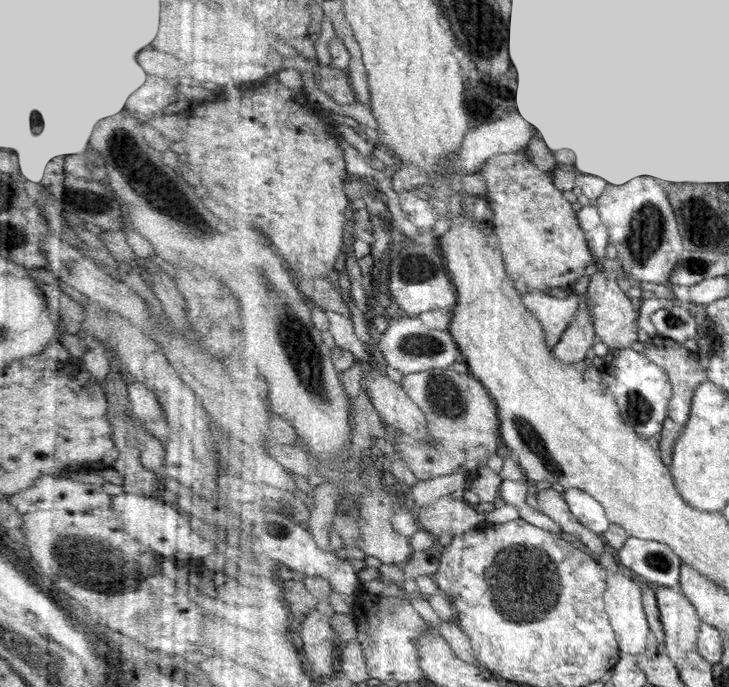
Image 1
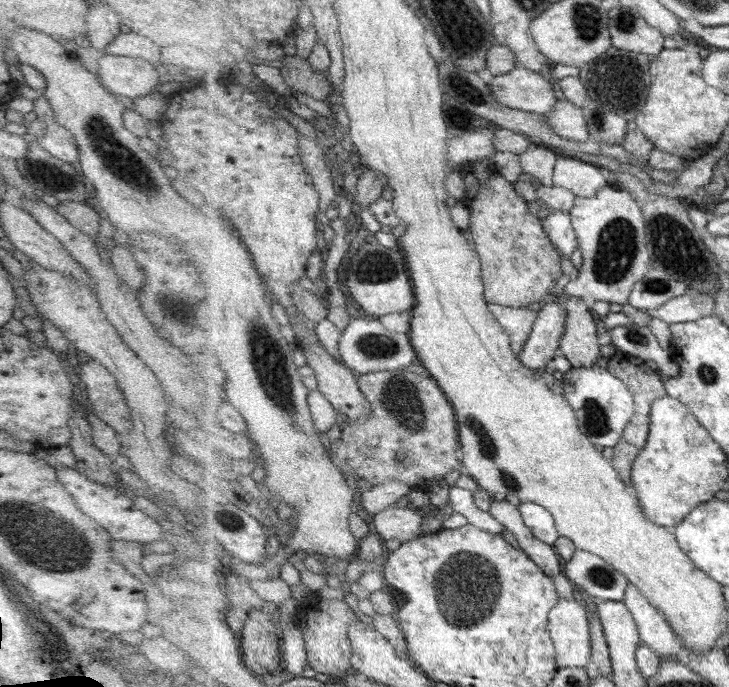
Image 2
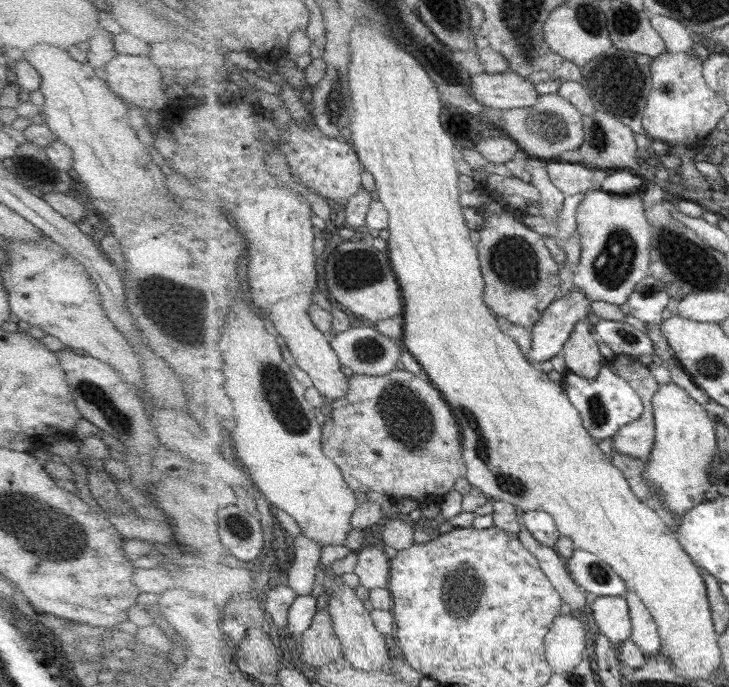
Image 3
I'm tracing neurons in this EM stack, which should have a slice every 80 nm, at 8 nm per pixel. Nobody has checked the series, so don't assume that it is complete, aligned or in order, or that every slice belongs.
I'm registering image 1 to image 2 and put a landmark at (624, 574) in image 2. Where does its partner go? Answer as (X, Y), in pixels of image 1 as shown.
(677, 558)

